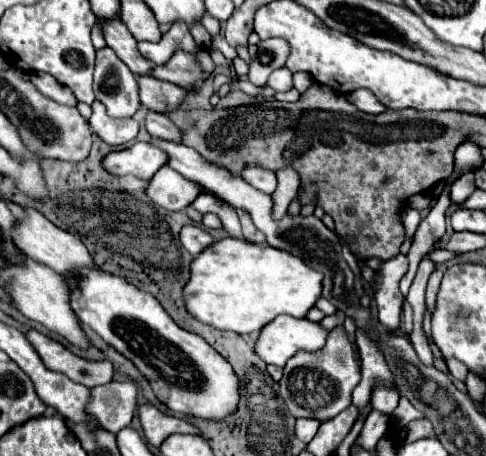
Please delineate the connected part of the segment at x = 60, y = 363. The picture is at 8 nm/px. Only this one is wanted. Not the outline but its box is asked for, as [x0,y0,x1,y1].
[25,329,113,387]

